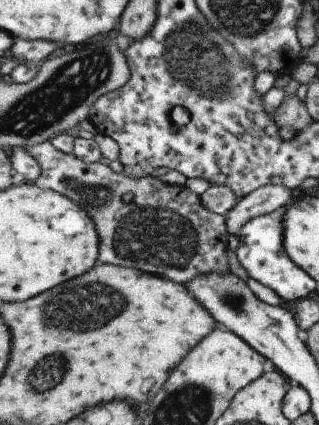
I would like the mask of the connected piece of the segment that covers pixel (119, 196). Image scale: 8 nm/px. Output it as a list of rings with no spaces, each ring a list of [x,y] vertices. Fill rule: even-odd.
[[[52,141],[36,146],[26,145],[26,150],[38,159],[43,167],[36,184],[40,188],[53,190],[72,198],[76,204],[80,204],[98,227],[98,236],[101,236],[101,251],[98,263],[113,264],[128,268],[143,270],[148,274],[162,276],[166,280],[173,280],[178,284],[188,284],[196,276],[220,272],[230,272],[230,260],[228,260],[228,242],[230,236],[227,229],[226,217],[210,212],[205,204],[202,204],[200,195],[191,192],[185,185],[171,186],[156,177],[132,178],[125,172],[114,172],[110,166],[96,162],[86,164],[78,156],[58,150]],[[126,194],[133,194],[132,202],[124,202]]]

